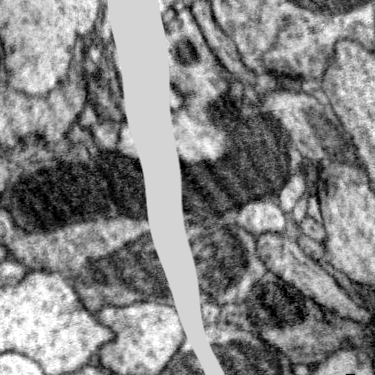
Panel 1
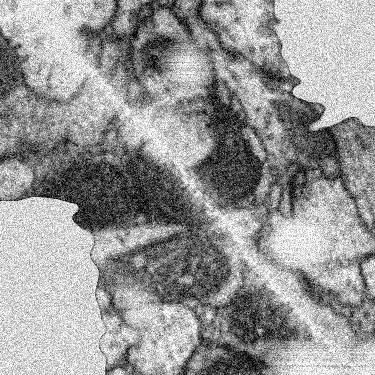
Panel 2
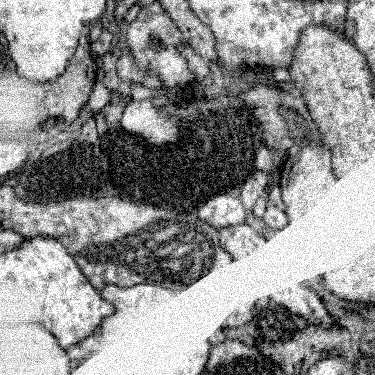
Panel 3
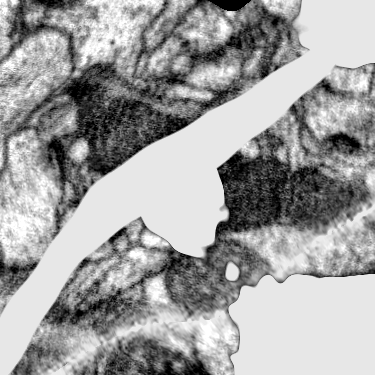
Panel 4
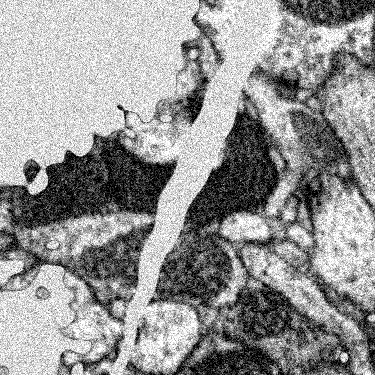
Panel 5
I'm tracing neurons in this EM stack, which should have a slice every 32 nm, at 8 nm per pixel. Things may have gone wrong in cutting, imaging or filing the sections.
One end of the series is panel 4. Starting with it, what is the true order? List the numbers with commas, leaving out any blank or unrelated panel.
4, 3, 1, 5, 2

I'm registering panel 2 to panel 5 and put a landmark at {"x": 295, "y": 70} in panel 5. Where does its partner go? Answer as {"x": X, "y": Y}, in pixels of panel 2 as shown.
{"x": 277, "y": 61}

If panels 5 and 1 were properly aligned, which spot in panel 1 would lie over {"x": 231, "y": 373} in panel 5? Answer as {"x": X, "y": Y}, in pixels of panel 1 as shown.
{"x": 230, "y": 368}

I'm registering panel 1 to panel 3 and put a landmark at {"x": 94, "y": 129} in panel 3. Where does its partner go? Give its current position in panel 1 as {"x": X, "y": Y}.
{"x": 85, "y": 149}

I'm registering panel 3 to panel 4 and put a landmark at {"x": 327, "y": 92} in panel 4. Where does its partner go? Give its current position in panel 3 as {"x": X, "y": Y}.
{"x": 59, "y": 75}

